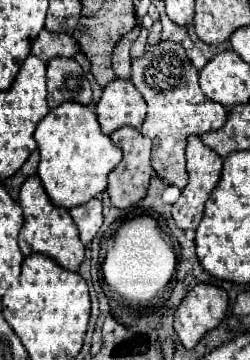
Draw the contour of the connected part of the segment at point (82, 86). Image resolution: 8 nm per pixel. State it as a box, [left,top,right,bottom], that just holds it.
[48,59,92,109]

